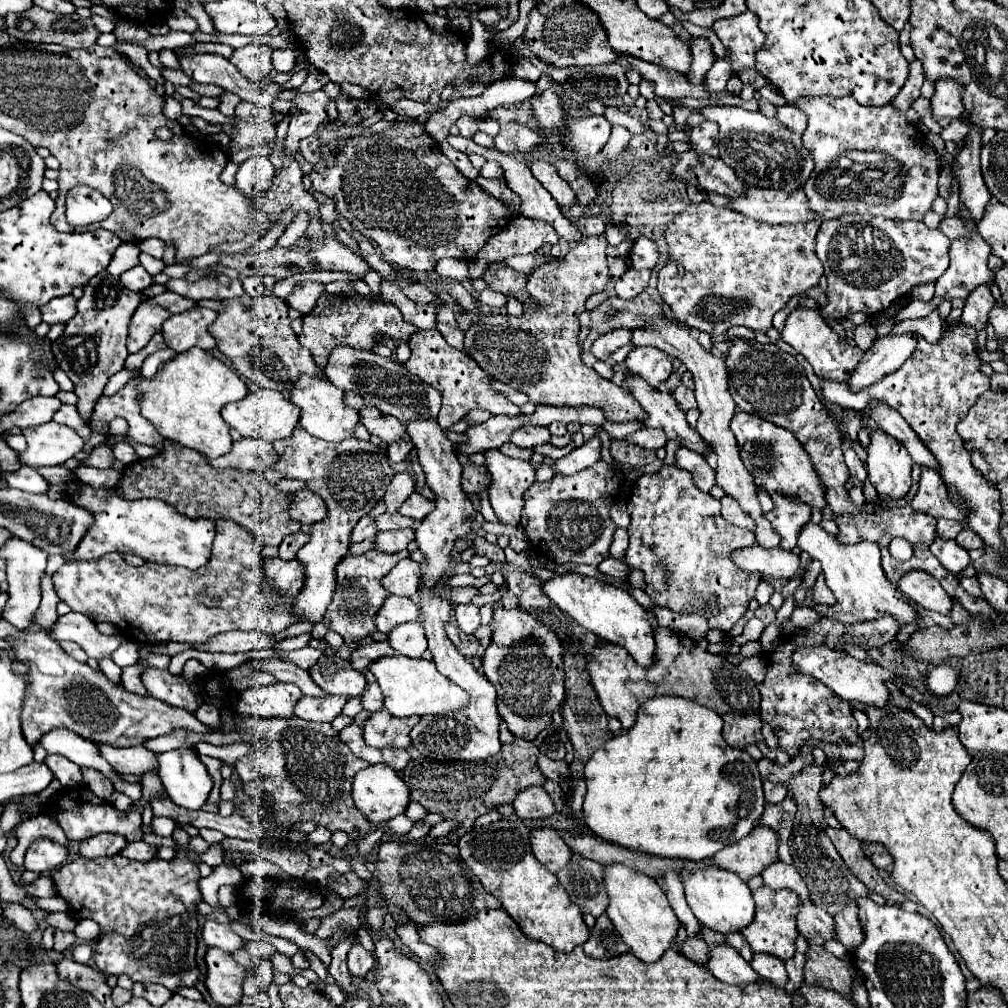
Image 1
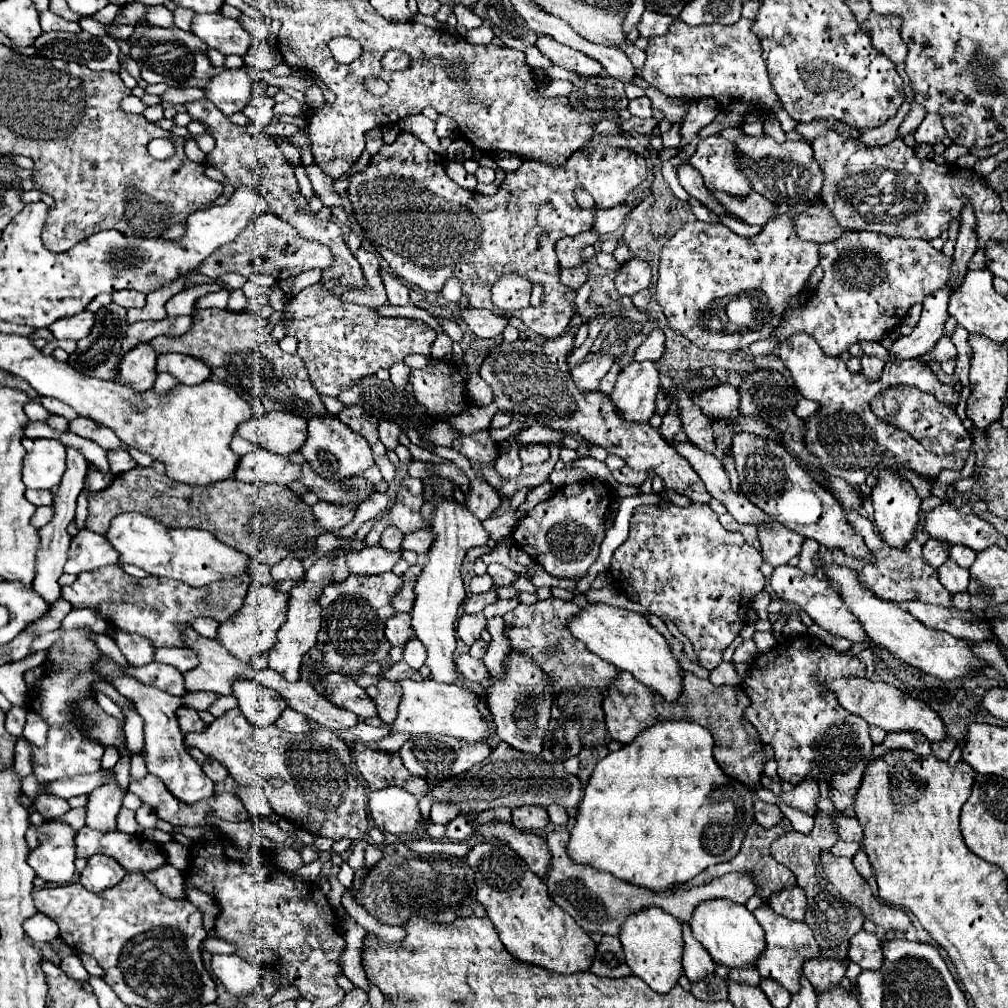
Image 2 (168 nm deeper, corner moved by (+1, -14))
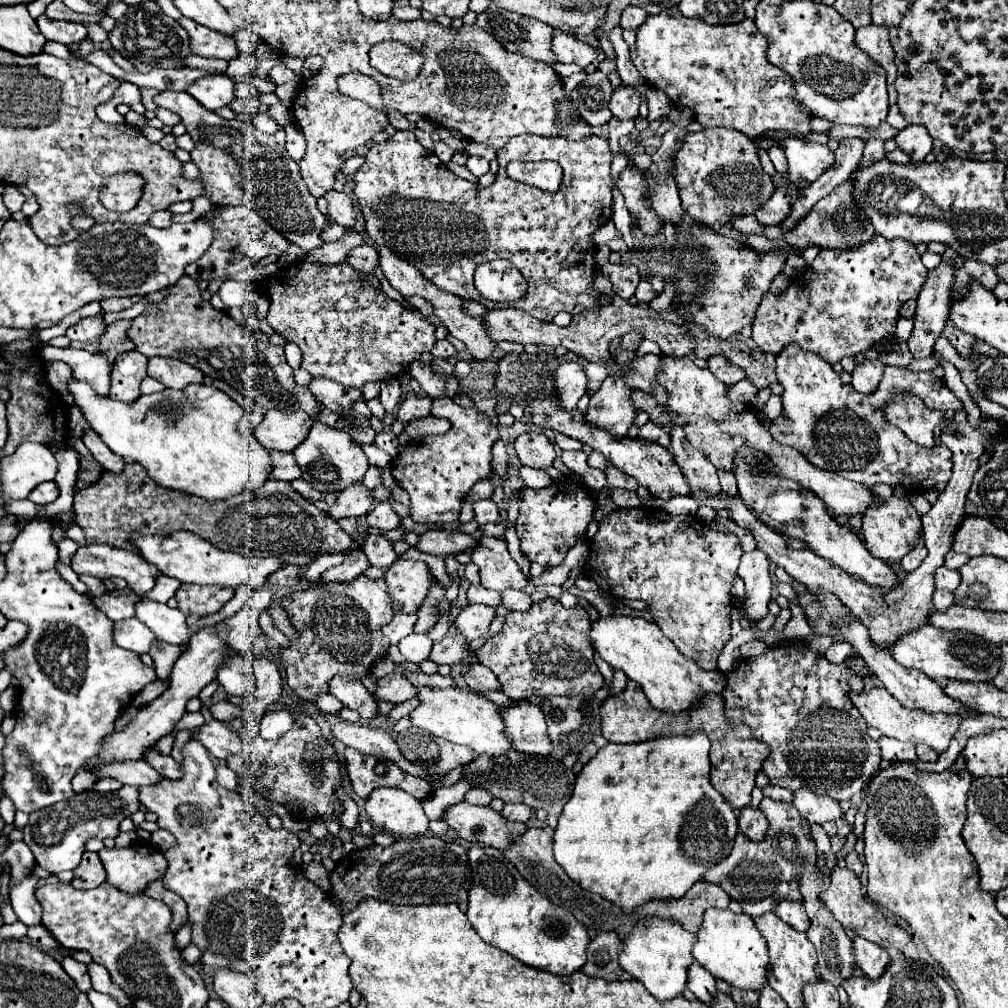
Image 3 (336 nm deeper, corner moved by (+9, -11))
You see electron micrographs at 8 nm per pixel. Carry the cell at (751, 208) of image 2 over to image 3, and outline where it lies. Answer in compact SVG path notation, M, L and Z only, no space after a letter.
M776 190L772 194L770 200L766 200L766 204L762 204L762 208L758 208L754 212L756 220L764 226L774 226L778 224L786 212L790 212L790 202L792 202L792 194L786 190Z

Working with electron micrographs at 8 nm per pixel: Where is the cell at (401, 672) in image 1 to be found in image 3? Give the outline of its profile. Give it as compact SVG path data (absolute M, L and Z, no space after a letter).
M420 686L418 700L420 700L420 704L408 714L412 726L428 730L434 736L440 736L454 744L464 744L464 746L472 748L476 754L500 756L510 748L510 742L504 736L504 724L498 714L498 706L492 704L490 700L486 700L482 694L464 690L458 686L454 686L454 688Z

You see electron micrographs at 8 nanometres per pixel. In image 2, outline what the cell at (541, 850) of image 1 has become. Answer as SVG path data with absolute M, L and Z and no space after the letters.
M494 821L494 823L480 825L478 835L484 837L486 841L500 839L508 843L508 847L514 849L536 875L542 875L542 871L546 871L546 867L550 865L550 851L546 847L546 839L536 833L520 831L512 823Z

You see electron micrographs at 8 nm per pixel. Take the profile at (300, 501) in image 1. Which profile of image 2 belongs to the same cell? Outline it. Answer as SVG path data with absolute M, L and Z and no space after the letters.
M318 501L316 505L312 505L312 511L314 511L318 523L328 531L348 525L354 519L354 513L356 513L354 507L334 505L334 503L326 503L326 501Z

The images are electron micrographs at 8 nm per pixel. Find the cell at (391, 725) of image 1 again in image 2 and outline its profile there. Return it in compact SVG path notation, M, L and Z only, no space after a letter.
M392 733L392 735L376 741L376 747L380 751L384 751L384 753L398 753L400 747L402 747L402 743L408 741L408 737L410 737L408 733Z

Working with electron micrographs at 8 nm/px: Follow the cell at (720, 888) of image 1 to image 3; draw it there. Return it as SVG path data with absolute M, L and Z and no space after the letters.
M708 908L704 912L702 926L696 932L696 944L692 946L692 956L714 976L722 978L728 984L742 990L760 990L766 982L768 954L764 936L758 932L754 920L744 916L744 912L736 914L732 910Z

